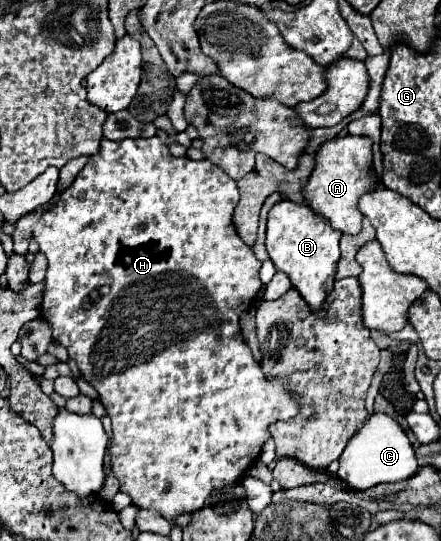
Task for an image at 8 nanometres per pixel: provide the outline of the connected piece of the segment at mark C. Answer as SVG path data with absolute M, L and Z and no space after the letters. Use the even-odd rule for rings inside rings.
M373 414L363 428L349 440L347 448L343 450L339 458L339 472L337 476L351 484L355 490L367 490L377 484L395 484L395 482L405 482L409 480L415 472L419 470L413 446L403 432L403 428L389 418L387 414ZM367 430L369 434L369 456L367 456Z

